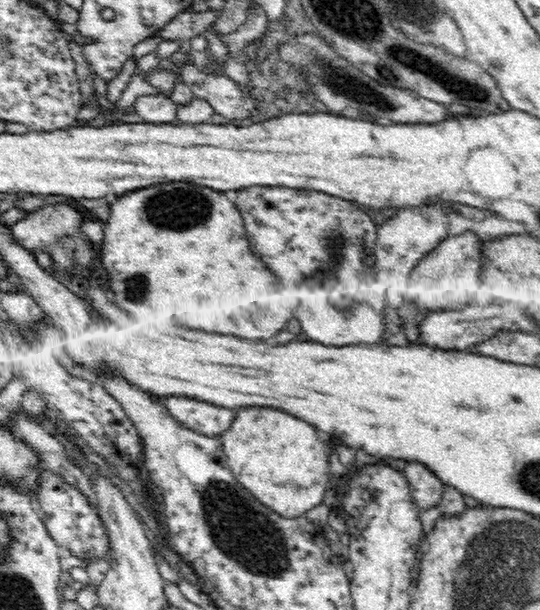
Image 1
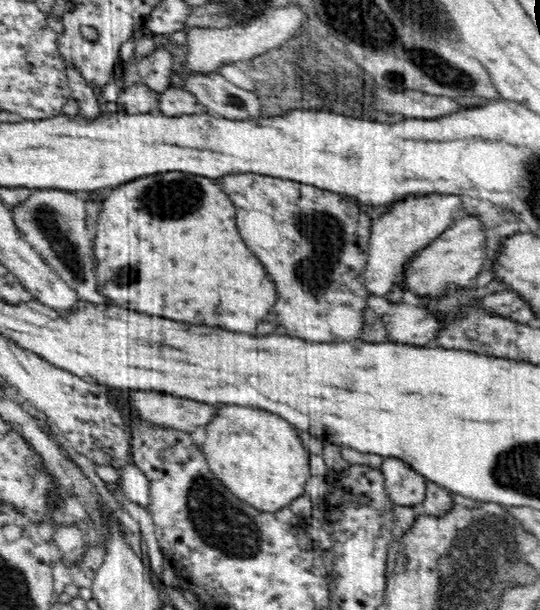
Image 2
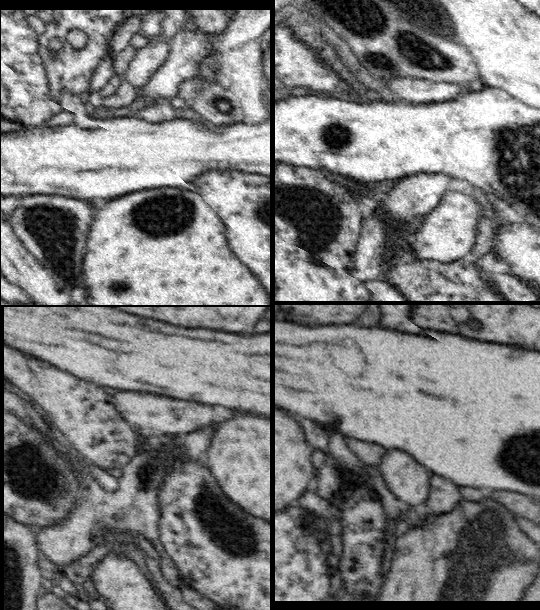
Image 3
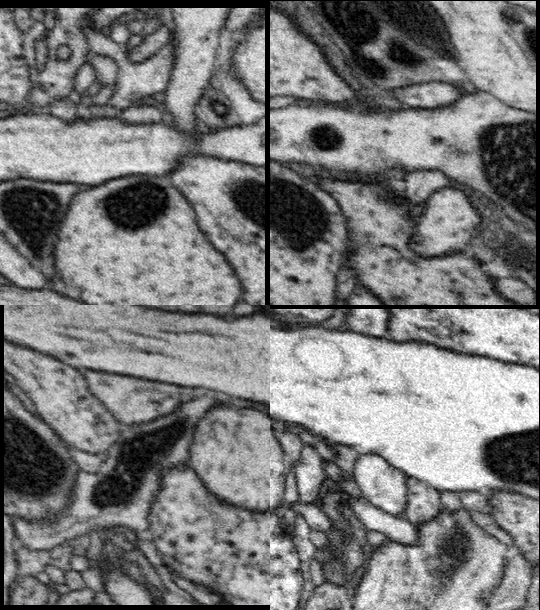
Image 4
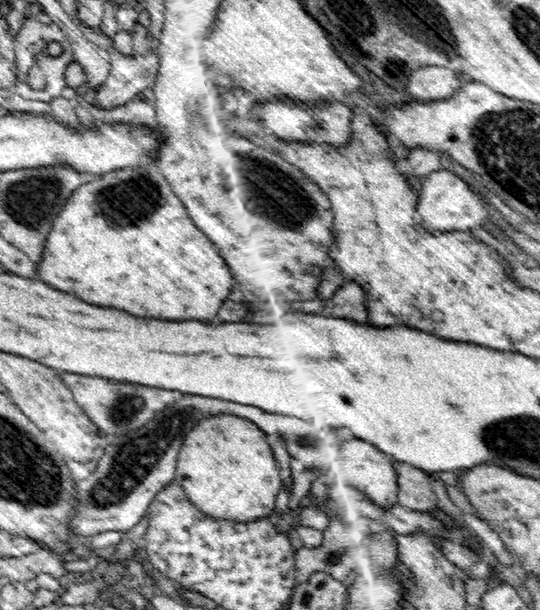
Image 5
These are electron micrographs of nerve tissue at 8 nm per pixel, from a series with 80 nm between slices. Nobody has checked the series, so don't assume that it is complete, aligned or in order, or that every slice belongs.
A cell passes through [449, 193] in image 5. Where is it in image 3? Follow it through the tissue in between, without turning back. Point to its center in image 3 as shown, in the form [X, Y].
[450, 233]

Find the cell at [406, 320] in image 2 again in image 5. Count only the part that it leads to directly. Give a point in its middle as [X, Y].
[350, 303]

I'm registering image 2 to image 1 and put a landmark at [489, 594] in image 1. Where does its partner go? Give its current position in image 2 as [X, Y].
[484, 594]

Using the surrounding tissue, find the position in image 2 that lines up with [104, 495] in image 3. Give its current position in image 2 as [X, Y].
[96, 493]

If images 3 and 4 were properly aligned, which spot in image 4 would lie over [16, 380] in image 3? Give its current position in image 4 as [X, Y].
[9, 369]

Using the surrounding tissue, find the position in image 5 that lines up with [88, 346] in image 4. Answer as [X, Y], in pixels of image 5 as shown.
[86, 357]

